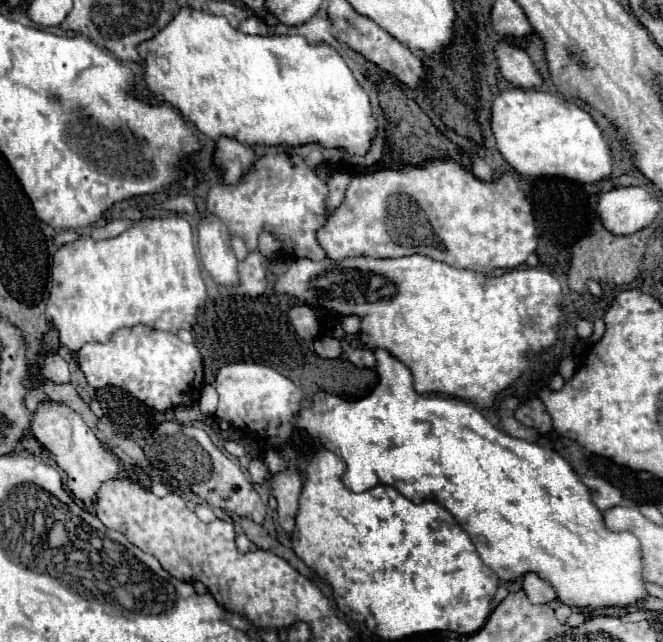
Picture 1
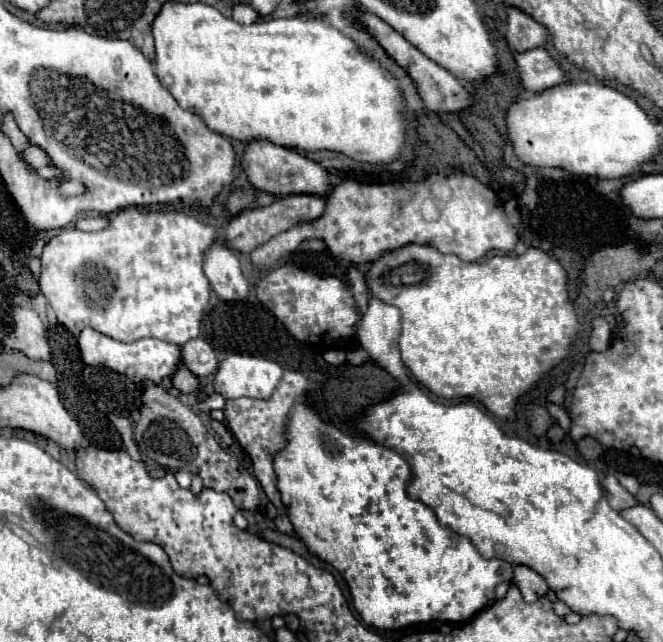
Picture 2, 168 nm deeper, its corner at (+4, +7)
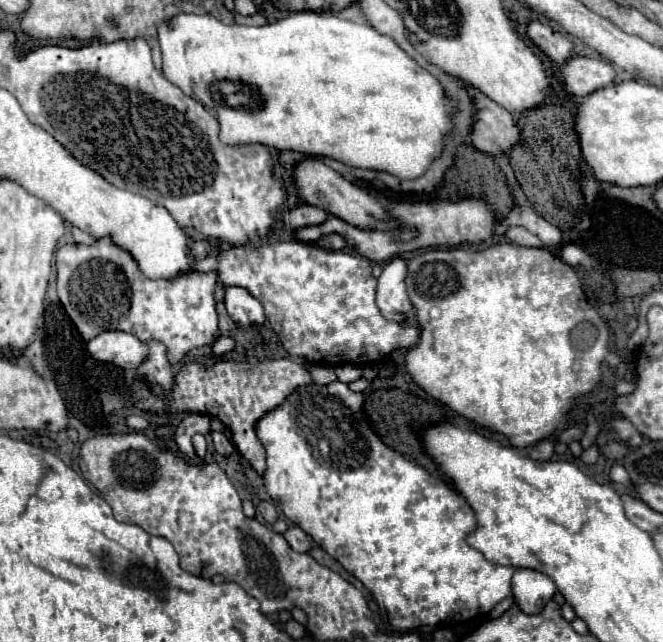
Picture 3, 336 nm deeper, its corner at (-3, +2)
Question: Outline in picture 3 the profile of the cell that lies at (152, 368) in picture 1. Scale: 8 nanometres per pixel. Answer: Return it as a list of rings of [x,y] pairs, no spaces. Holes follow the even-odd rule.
[[[105,331],[87,343],[95,361],[113,363],[121,369],[137,369],[147,359],[147,345],[123,331]]]

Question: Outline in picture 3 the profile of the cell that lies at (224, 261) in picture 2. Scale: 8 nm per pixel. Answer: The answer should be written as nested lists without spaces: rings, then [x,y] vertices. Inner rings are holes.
[[[225,287],[225,307],[231,319],[239,325],[259,325],[265,321],[263,305],[243,287]]]

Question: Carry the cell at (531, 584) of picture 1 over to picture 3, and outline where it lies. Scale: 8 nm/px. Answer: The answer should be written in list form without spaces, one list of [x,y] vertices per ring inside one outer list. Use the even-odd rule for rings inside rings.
[[[517,569],[513,575],[513,597],[525,613],[539,613],[555,595],[555,583],[533,569]]]

